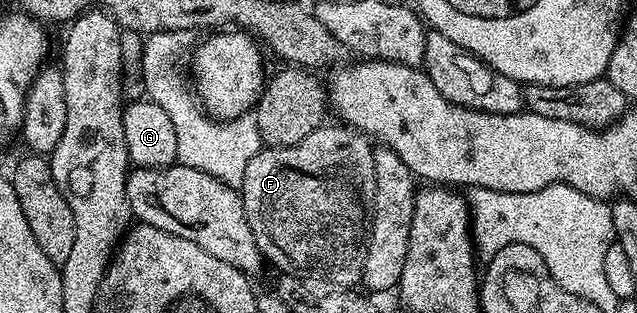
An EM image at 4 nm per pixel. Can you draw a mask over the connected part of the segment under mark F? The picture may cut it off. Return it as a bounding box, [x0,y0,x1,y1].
[238,125,375,288]

